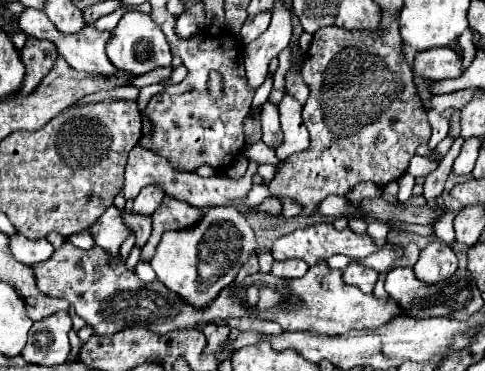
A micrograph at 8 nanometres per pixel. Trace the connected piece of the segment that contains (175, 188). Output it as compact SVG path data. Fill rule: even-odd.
M139 145L129 153L129 161L127 161L127 169L125 169L125 185L123 185L123 195L125 199L135 199L137 193L147 187L147 185L155 185L161 187L161 191L169 197L177 197L179 201L185 201L193 207L209 207L209 205L241 205L241 201L245 199L245 195L251 191L252 177L257 172L259 164L250 161L248 169L243 179L229 179L229 177L209 177L203 179L197 173L175 173L169 167L169 161L165 161L163 157L149 153L145 149L141 149Z

